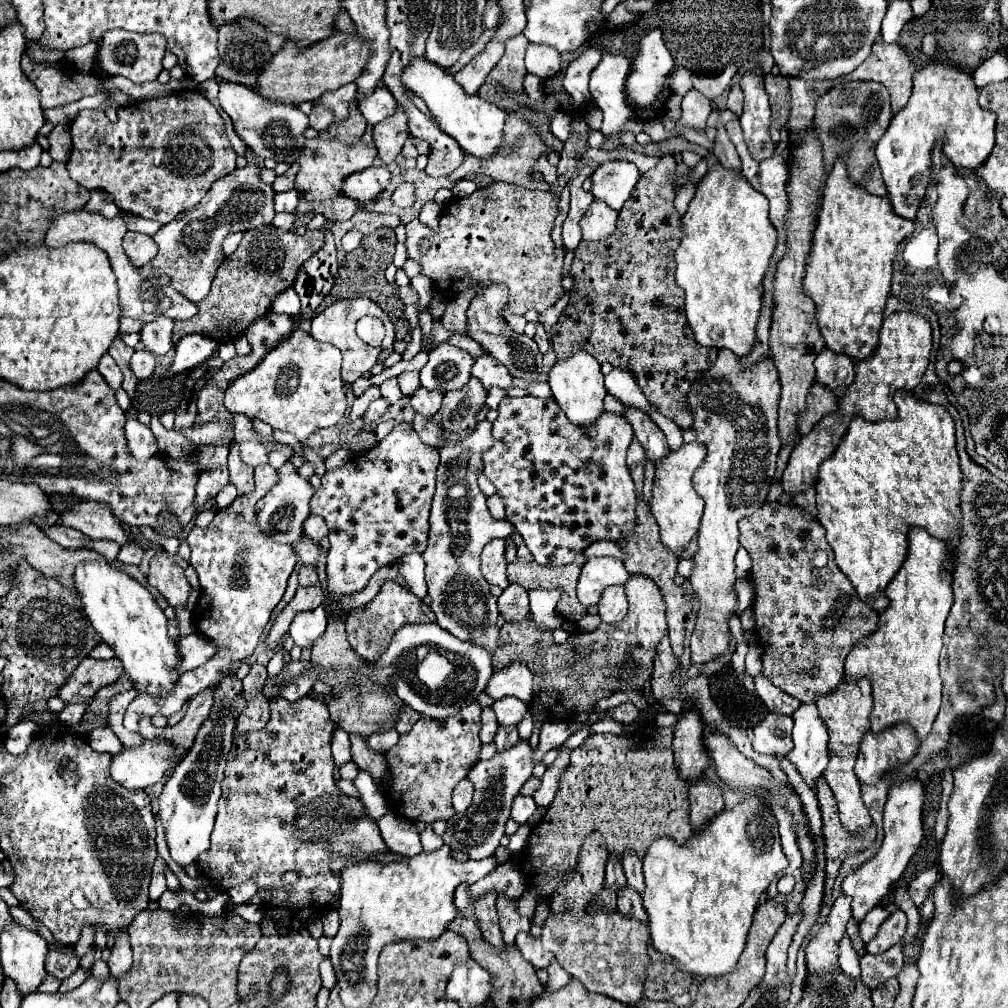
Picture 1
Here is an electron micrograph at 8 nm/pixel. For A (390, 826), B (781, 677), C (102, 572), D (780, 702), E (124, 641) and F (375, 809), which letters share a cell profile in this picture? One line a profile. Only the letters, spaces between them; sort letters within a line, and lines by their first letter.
A
B
C E
D
F

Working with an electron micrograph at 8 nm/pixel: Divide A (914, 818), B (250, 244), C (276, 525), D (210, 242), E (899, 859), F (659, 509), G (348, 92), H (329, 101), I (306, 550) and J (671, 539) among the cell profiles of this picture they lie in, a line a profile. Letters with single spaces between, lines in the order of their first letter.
A E
B
C
D
F J
G H
I

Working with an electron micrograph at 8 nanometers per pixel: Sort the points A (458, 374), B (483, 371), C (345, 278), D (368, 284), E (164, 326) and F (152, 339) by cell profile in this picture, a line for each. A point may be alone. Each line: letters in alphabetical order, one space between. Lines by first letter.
A
B
C D
E F

